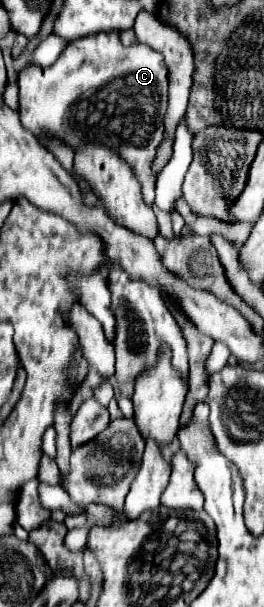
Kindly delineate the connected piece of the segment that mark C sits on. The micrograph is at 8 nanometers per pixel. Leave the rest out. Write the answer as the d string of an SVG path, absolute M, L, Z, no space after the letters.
M97 33L71 41L59 59L51 67L29 65L19 73L19 115L21 125L29 131L37 131L41 137L55 137L77 149L83 143L99 143L119 153L133 171L139 169L139 183L143 201L153 207L155 199L155 175L151 173L151 157L155 155L155 145L163 137L163 113L167 107L167 65L163 57L149 45L137 43L133 47L123 47L119 33Z

